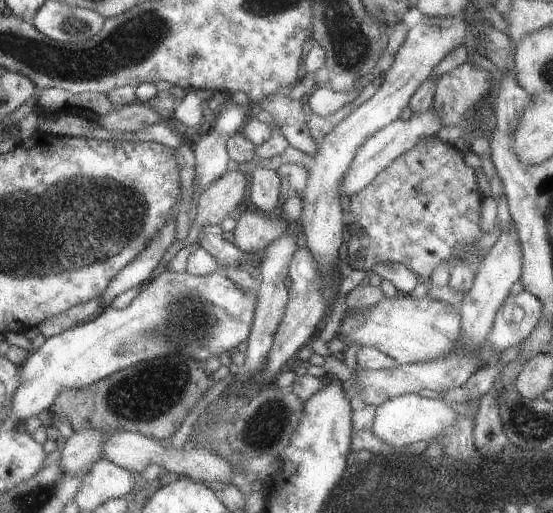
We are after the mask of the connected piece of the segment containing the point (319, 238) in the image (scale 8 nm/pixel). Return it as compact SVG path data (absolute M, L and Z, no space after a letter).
M422 16L420 22L416 22L408 30L402 46L398 48L398 52L394 56L394 62L384 72L386 78L384 78L382 86L366 102L362 102L358 108L354 108L350 114L346 114L338 124L334 124L334 128L316 142L316 150L312 154L306 154L296 148L286 148L282 154L268 156L266 160L260 162L260 166L272 168L272 170L276 170L278 164L282 164L282 162L306 168L306 186L300 192L300 196L302 196L300 228L304 234L302 244L312 252L312 256L316 258L322 272L326 272L332 266L332 262L338 258L338 248L344 240L344 222L342 222L344 216L342 216L342 206L340 206L342 180L348 172L350 162L354 160L354 154L358 152L358 148L362 148L362 144L374 132L378 132L380 128L388 126L390 122L394 122L398 118L402 108L408 106L408 98L414 94L414 90L434 72L434 68L442 62L442 58L446 54L450 54L456 46L462 46L464 40L466 40L464 16L462 18L426 18L426 16Z

